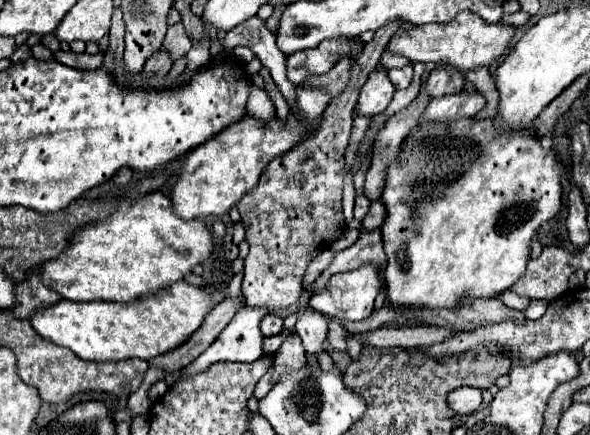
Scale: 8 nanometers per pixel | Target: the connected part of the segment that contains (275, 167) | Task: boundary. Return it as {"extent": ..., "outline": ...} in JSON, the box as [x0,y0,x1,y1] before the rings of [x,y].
{"extent":[238,24,398,310],"outline":[[[388,24],[374,34],[372,42],[364,44],[362,52],[354,58],[350,84],[346,86],[344,92],[340,92],[328,104],[328,108],[324,110],[322,124],[310,136],[306,136],[302,144],[274,158],[262,172],[258,186],[250,190],[238,204],[238,212],[246,228],[246,240],[250,244],[250,252],[244,260],[244,282],[242,282],[242,294],[248,306],[266,306],[270,310],[292,306],[302,294],[302,272],[306,272],[306,264],[310,264],[310,260],[318,256],[318,252],[330,248],[342,236],[346,228],[342,202],[340,202],[342,200],[342,164],[344,164],[342,158],[344,158],[350,130],[352,130],[352,108],[356,106],[358,92],[362,84],[366,82],[366,76],[378,66],[378,58],[386,50],[396,30],[398,30],[398,24]]]}

